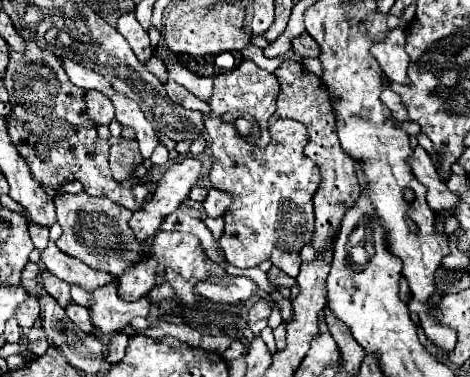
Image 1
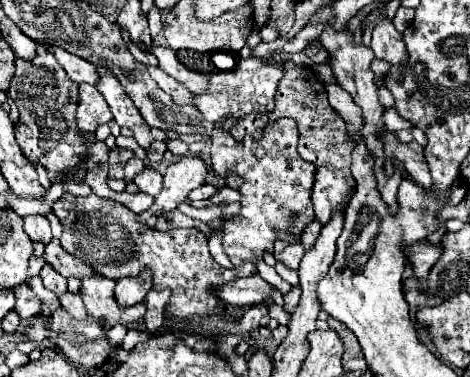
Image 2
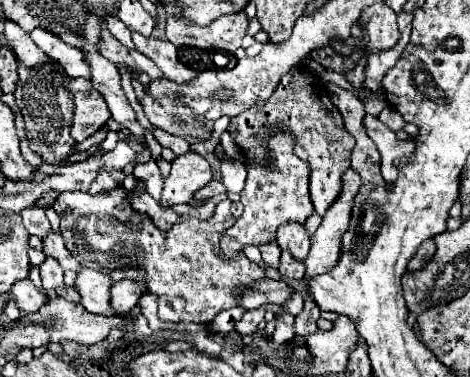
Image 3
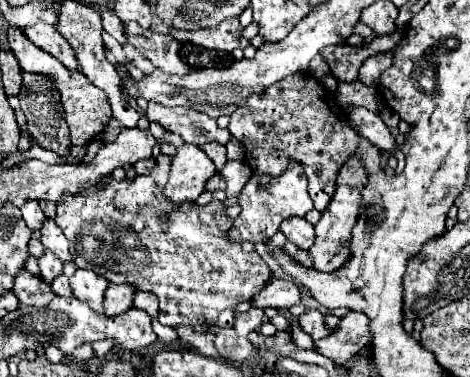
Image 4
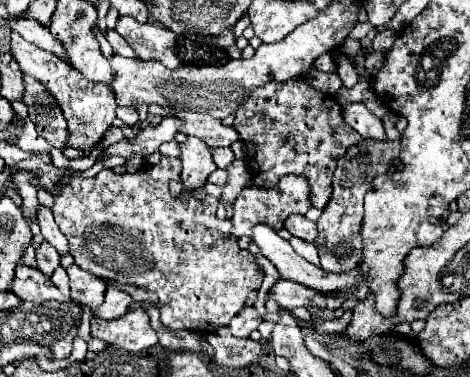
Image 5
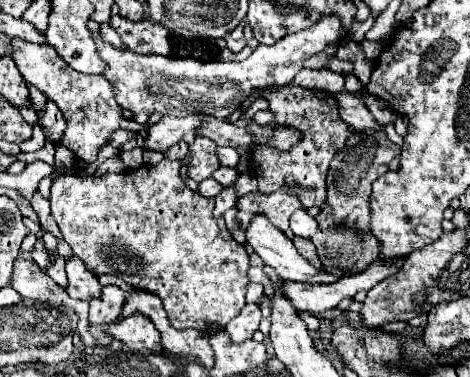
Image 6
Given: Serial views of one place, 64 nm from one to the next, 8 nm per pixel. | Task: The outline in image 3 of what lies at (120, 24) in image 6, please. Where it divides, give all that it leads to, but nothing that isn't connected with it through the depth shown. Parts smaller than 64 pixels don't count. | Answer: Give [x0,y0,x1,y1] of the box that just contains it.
[132,32,198,82]

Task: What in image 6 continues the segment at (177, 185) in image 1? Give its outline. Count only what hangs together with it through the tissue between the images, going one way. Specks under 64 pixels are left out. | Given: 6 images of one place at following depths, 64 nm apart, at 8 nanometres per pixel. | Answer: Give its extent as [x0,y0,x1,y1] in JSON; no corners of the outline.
[188,136,220,182]

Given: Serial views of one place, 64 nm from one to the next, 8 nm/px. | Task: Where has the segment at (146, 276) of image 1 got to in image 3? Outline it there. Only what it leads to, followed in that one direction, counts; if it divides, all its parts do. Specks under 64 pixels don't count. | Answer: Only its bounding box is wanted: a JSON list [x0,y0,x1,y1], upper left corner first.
[110,280,144,312]

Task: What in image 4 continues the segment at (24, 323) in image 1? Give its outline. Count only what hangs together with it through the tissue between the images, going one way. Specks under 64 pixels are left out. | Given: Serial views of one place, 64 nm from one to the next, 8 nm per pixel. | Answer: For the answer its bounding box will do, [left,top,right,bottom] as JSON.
[14,268,56,306]

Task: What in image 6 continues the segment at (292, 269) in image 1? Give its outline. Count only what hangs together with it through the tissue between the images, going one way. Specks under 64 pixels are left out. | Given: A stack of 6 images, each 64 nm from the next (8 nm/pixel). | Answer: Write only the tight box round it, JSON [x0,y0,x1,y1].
[290,208,318,238]

